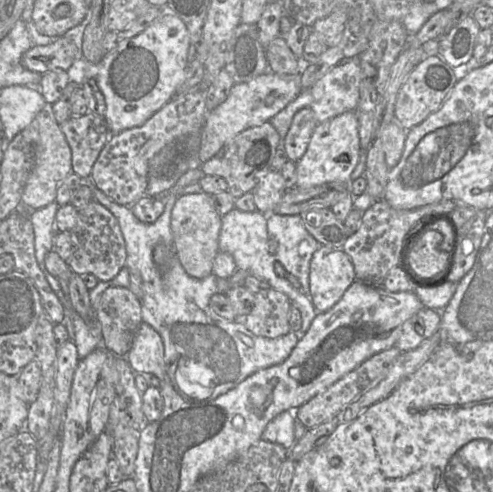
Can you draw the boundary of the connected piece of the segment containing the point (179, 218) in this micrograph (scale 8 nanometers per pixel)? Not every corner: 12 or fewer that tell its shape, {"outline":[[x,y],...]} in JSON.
{"outline":[[204,193],[171,213],[175,256],[192,278],[212,274],[221,215]]}

